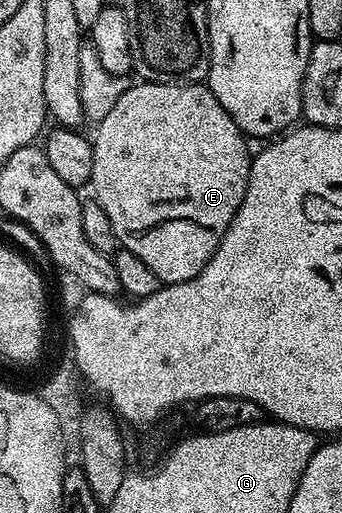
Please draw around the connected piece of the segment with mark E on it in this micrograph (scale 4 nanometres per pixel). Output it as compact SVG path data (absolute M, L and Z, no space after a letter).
M141 80L130 85L124 92L124 96L120 96L120 100L116 100L116 104L112 104L112 112L108 112L108 116L104 116L104 120L97 122L95 130L98 131L92 134L94 155L92 156L90 186L92 191L94 190L93 197L100 204L100 208L104 208L104 212L108 212L108 220L111 222L113 230L116 231L119 247L132 252L135 256L140 256L140 260L144 260L144 264L148 264L148 268L152 268L152 272L156 272L159 283L169 284L192 280L192 276L196 276L204 268L204 264L208 264L208 260L212 260L224 232L228 232L228 228L244 200L252 161L252 150L246 147L247 135L243 134L242 129L234 123L232 116L228 116L228 112L222 107L220 100L216 100L209 85L143 82Z

